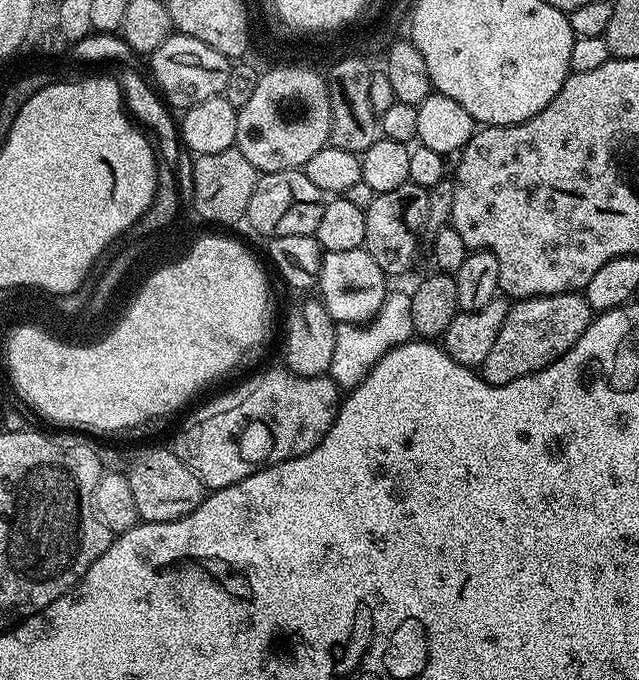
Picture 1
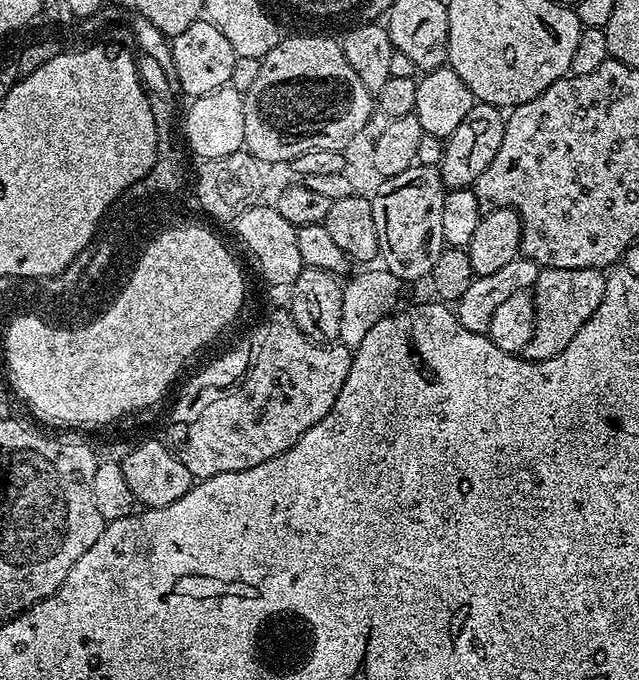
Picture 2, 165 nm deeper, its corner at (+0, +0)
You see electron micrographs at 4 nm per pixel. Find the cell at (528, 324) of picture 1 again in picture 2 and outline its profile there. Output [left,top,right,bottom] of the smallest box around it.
[523,268,605,360]

